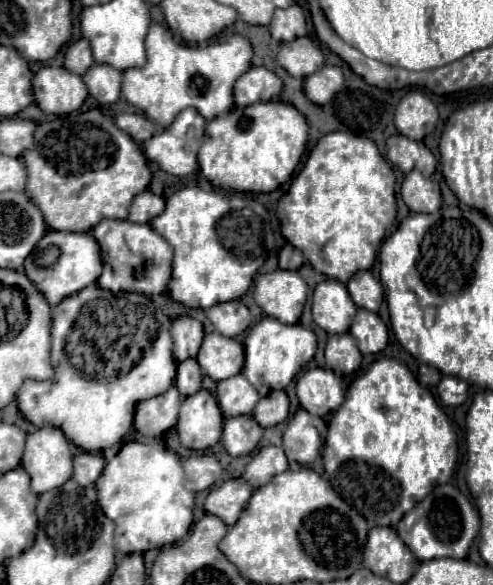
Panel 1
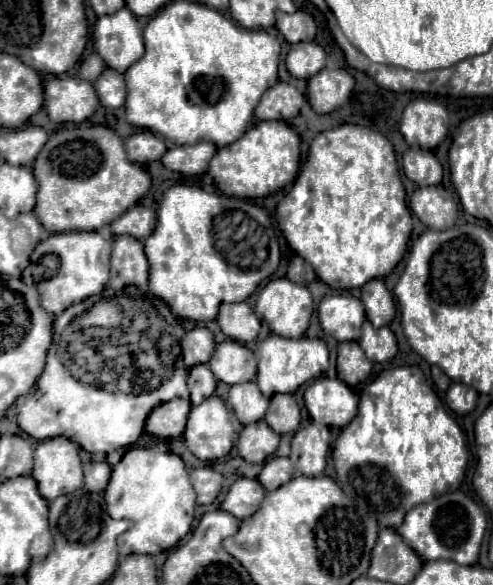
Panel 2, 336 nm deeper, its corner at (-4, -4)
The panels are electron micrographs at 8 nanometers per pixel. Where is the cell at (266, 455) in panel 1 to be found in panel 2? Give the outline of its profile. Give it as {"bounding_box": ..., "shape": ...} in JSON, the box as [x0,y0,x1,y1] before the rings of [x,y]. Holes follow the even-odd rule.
{"bounding_box":[258,457,294,491],"shape":[[[270,457],[264,463],[264,469],[258,475],[258,481],[262,481],[266,491],[274,491],[280,485],[288,483],[292,475],[294,475],[294,465],[288,457]]]}

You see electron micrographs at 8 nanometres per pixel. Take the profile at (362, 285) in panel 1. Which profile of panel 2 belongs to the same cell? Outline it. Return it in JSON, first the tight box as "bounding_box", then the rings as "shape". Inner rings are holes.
{"bounding_box":[362,279,396,327],"shape":[[[372,279],[362,287],[362,303],[366,307],[366,317],[374,327],[390,325],[396,315],[394,297],[382,279]]]}

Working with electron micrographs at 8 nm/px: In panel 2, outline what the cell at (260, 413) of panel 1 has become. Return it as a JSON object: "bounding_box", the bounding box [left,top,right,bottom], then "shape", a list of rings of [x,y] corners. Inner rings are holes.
{"bounding_box":[264,395,300,435],"shape":[[[274,395],[264,419],[278,435],[292,433],[300,425],[300,409],[294,395]]]}

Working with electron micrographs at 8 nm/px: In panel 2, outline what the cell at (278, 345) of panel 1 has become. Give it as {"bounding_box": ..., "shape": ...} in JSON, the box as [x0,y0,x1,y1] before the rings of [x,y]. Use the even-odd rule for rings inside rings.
{"bounding_box":[258,335,328,397],"shape":[[[270,335],[258,343],[258,387],[264,397],[272,397],[274,393],[294,393],[302,383],[320,377],[328,369],[328,347],[322,339],[286,339],[280,335]]]}

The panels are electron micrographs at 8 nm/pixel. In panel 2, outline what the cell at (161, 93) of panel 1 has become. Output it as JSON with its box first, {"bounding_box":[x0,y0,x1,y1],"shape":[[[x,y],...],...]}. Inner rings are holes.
{"bounding_box":[126,1,282,147],"shape":[[[172,1],[160,9],[144,27],[146,53],[126,73],[126,119],[130,125],[160,133],[176,145],[210,141],[216,147],[234,143],[252,123],[254,107],[262,93],[278,83],[278,61],[282,45],[274,35],[244,29],[216,9],[196,1]]]}

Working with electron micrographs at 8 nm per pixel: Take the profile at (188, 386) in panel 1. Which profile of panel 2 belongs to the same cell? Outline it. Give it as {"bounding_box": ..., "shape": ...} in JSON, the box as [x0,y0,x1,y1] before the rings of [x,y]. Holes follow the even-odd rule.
{"bounding_box":[188,365,216,405],"shape":[[[194,365],[194,369],[190,369],[188,389],[190,389],[192,405],[200,405],[204,399],[214,395],[216,377],[210,373],[208,365]]]}

